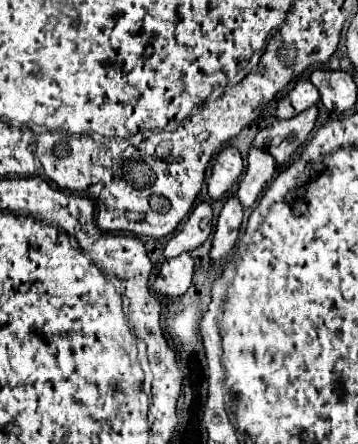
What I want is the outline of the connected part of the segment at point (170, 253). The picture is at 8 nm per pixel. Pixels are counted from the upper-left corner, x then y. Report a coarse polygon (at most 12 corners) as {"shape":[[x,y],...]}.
{"shape":[[199,203],[187,223],[167,243],[171,259],[191,253],[211,235],[209,203]]}

